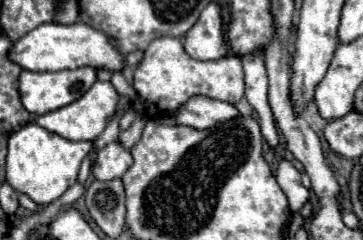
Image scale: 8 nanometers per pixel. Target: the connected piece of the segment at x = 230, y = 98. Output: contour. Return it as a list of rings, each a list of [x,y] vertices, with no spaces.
[[[158,38],[146,50],[138,68],[134,70],[134,90],[144,102],[144,114],[148,118],[158,118],[168,112],[182,108],[192,96],[206,96],[212,100],[222,100],[228,104],[238,104],[244,96],[244,70],[238,56],[224,56],[220,60],[200,62],[190,58],[180,38]]]

